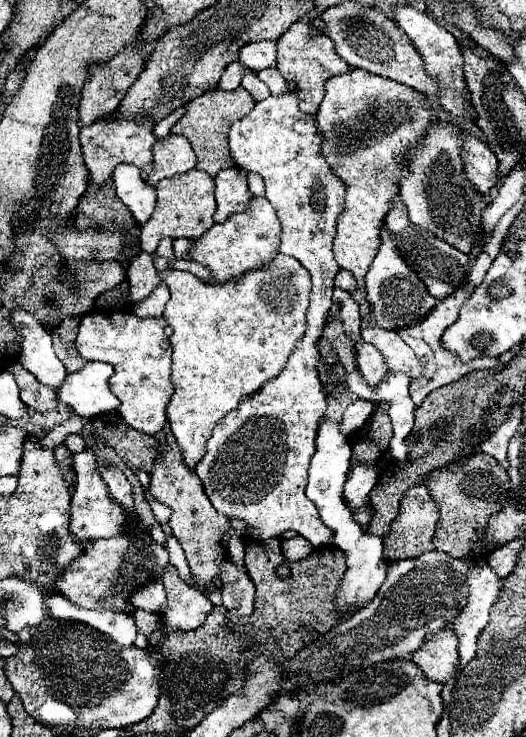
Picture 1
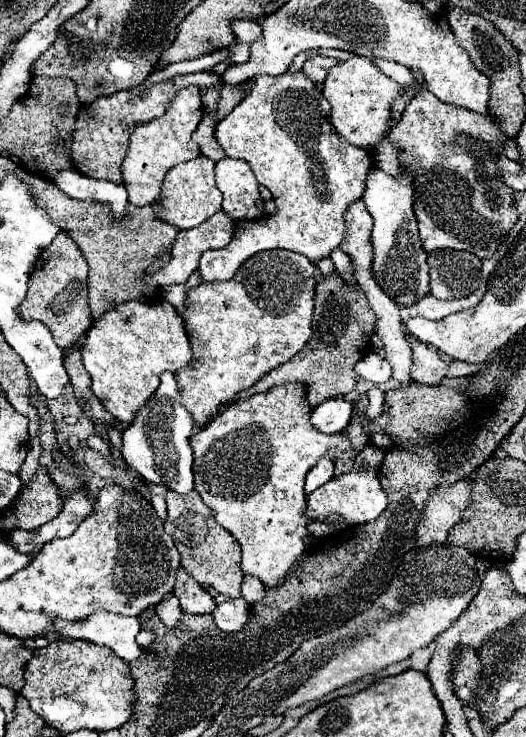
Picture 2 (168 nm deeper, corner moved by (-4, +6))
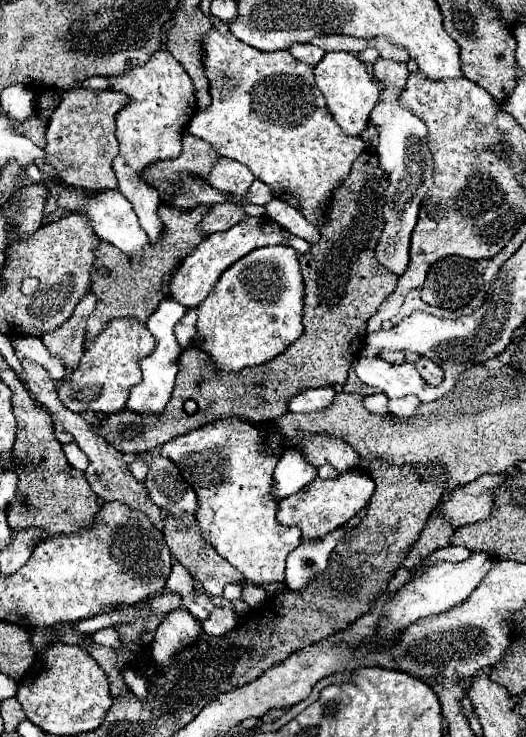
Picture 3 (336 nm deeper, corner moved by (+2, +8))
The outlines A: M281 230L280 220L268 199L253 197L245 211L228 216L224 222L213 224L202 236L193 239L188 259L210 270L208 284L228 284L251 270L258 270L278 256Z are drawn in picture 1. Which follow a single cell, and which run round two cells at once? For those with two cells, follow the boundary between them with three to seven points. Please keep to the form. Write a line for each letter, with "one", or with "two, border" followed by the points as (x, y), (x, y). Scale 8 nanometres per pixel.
A: one

